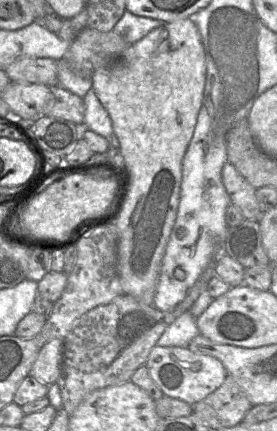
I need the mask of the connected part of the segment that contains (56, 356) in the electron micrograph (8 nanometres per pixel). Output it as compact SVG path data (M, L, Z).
M54 338L39 351L29 375L40 382L51 385L60 375L64 338Z

